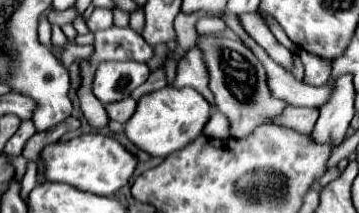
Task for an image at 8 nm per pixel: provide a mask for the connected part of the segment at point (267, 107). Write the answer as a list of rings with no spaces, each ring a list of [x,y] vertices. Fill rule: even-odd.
[[[200,34],[196,40],[196,48],[202,50],[204,64],[210,76],[210,90],[216,98],[216,108],[230,120],[234,138],[248,136],[256,126],[270,122],[282,112],[286,104],[270,96],[270,90],[266,86],[266,72],[258,58],[244,44],[228,38]]]

